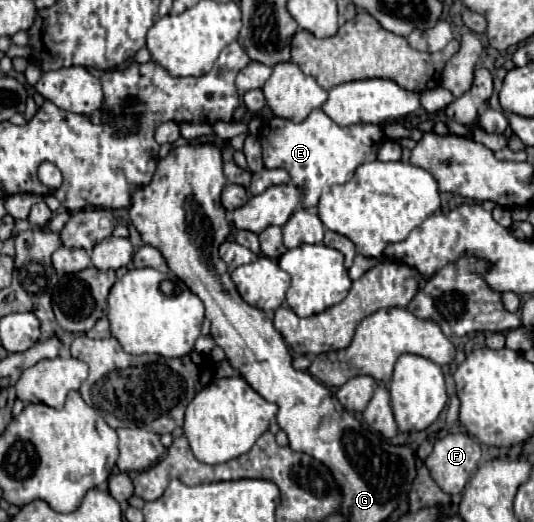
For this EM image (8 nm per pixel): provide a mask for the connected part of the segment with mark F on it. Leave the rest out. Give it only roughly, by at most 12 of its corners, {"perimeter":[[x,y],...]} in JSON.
{"perimeter":[[463,432],[439,438],[425,460],[449,496],[479,468],[479,442]]}

